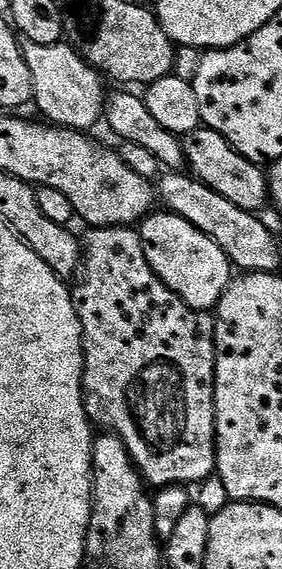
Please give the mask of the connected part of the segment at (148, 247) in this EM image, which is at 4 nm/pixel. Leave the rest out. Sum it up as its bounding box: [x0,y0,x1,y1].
[137,211,233,312]

